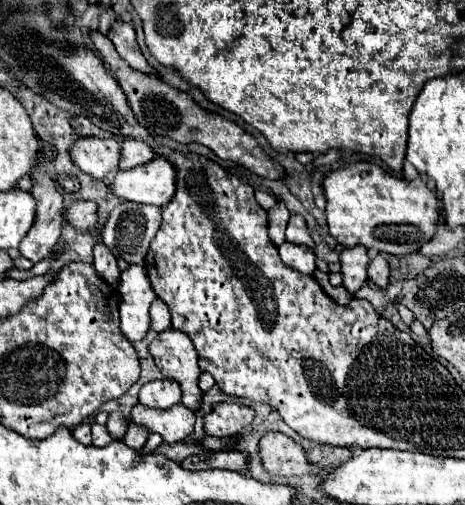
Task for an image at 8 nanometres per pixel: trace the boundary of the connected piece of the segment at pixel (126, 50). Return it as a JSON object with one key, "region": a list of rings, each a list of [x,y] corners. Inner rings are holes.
{"region":[[[116,22],[110,30],[110,40],[114,42],[118,54],[134,68],[140,70],[144,74],[152,74],[158,76],[156,70],[146,62],[146,58],[142,56],[138,42],[136,42],[136,32],[132,30],[132,24],[124,24],[124,22]]]}

